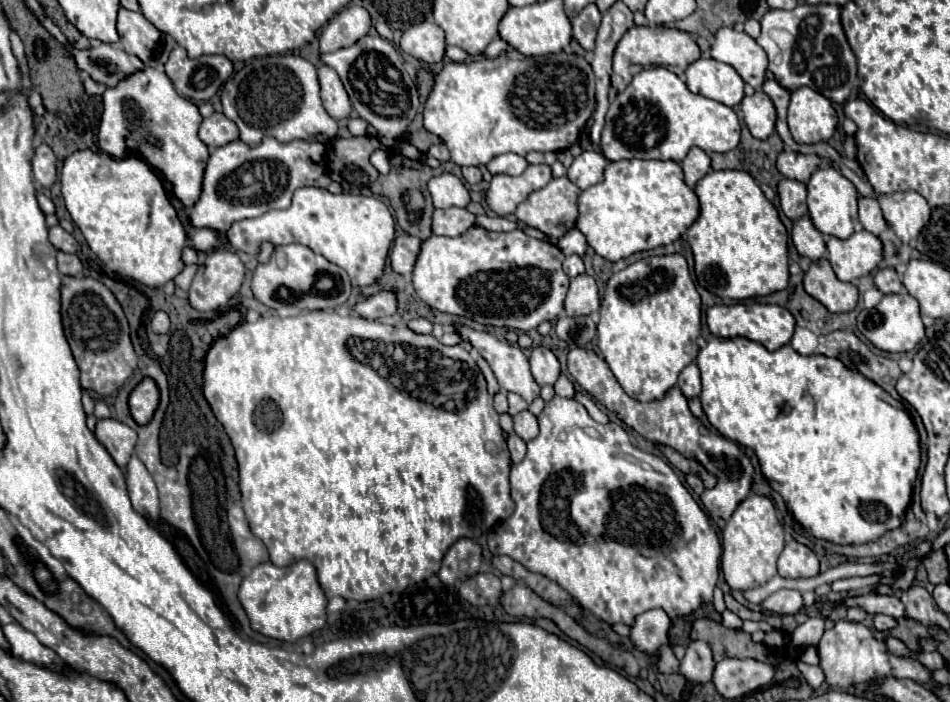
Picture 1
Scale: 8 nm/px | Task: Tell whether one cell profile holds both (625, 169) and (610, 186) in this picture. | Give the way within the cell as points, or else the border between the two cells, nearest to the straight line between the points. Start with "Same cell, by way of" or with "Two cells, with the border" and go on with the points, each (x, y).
Same cell, by way of (614, 167)

